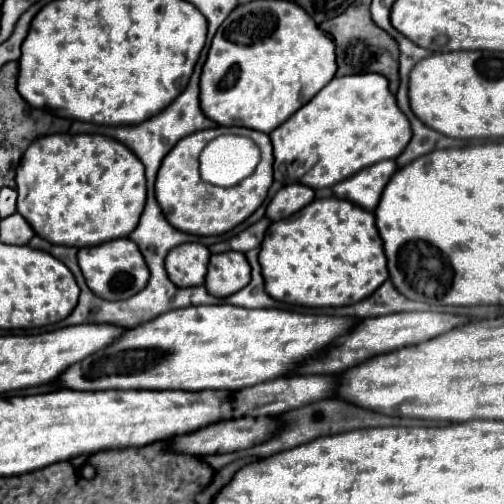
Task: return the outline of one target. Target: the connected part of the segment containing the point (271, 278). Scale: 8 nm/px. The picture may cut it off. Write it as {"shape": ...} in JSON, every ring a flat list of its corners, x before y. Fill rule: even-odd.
{"shape":[[338,197,314,199,298,213,274,221,260,247,260,265,270,297,304,307,352,305,390,277,374,213]]}

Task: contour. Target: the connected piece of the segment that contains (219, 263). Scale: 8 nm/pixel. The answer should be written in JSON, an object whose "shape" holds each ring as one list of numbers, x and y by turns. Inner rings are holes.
{"shape":[[226,251,210,257,206,289,214,297,228,297,250,283,250,265,244,253]]}

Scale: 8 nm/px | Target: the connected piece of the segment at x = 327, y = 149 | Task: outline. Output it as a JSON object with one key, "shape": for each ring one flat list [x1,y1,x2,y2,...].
{"shape":[[380,73,346,75,334,77,318,95,314,95,308,105,298,109,286,123,270,133,274,145,274,179,288,183,310,185,312,189,332,187,334,183,358,173,384,159,396,159,398,153,410,143,410,121,398,109,392,91,388,89,388,79]]}

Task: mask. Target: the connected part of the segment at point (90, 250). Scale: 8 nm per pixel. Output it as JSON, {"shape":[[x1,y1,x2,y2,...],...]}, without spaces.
{"shape":[[114,239,110,243,102,243,98,247,84,247,78,253,78,263,84,273,86,285,98,297,108,299,108,301,128,299,128,297,136,295,138,291,142,291,148,283,146,261,144,261,138,245,134,245,134,241,130,241,130,239]]}

